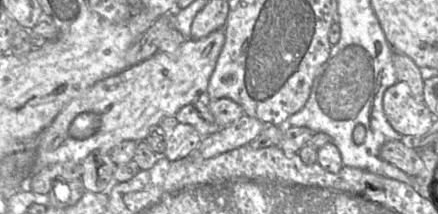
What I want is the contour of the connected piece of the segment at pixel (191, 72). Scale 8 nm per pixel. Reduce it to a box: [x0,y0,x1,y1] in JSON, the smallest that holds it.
[32,29,225,173]

